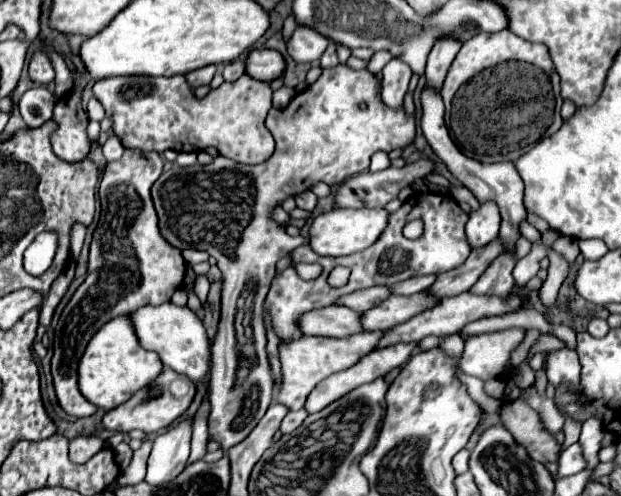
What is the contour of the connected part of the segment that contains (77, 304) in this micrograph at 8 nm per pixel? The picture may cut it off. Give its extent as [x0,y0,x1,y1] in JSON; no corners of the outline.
[51,150,185,418]

